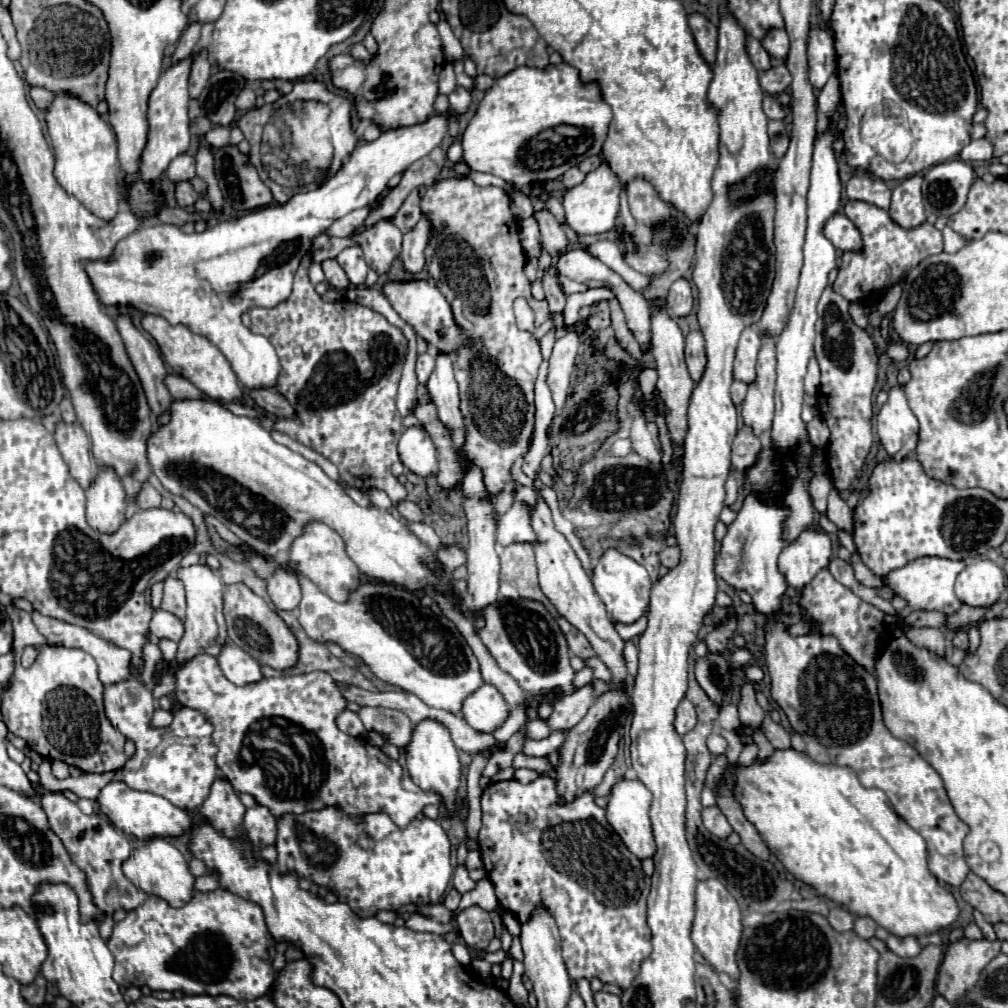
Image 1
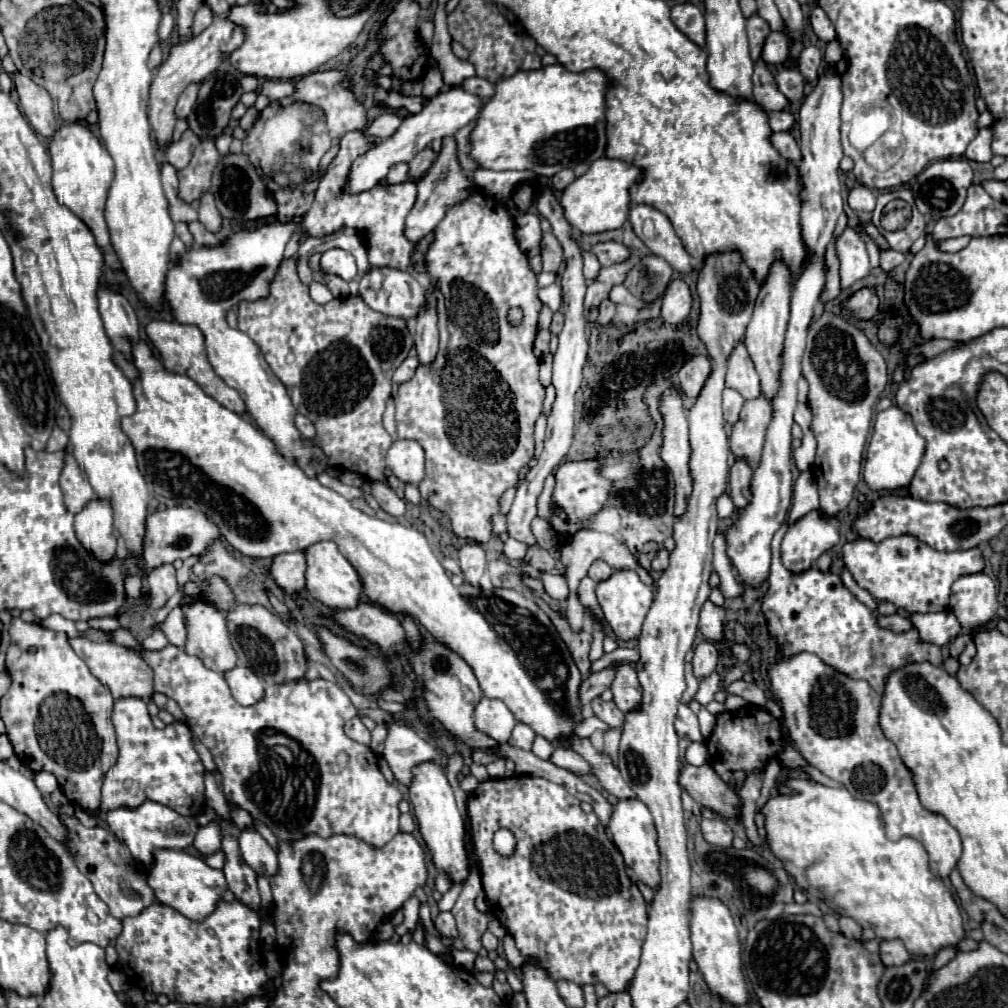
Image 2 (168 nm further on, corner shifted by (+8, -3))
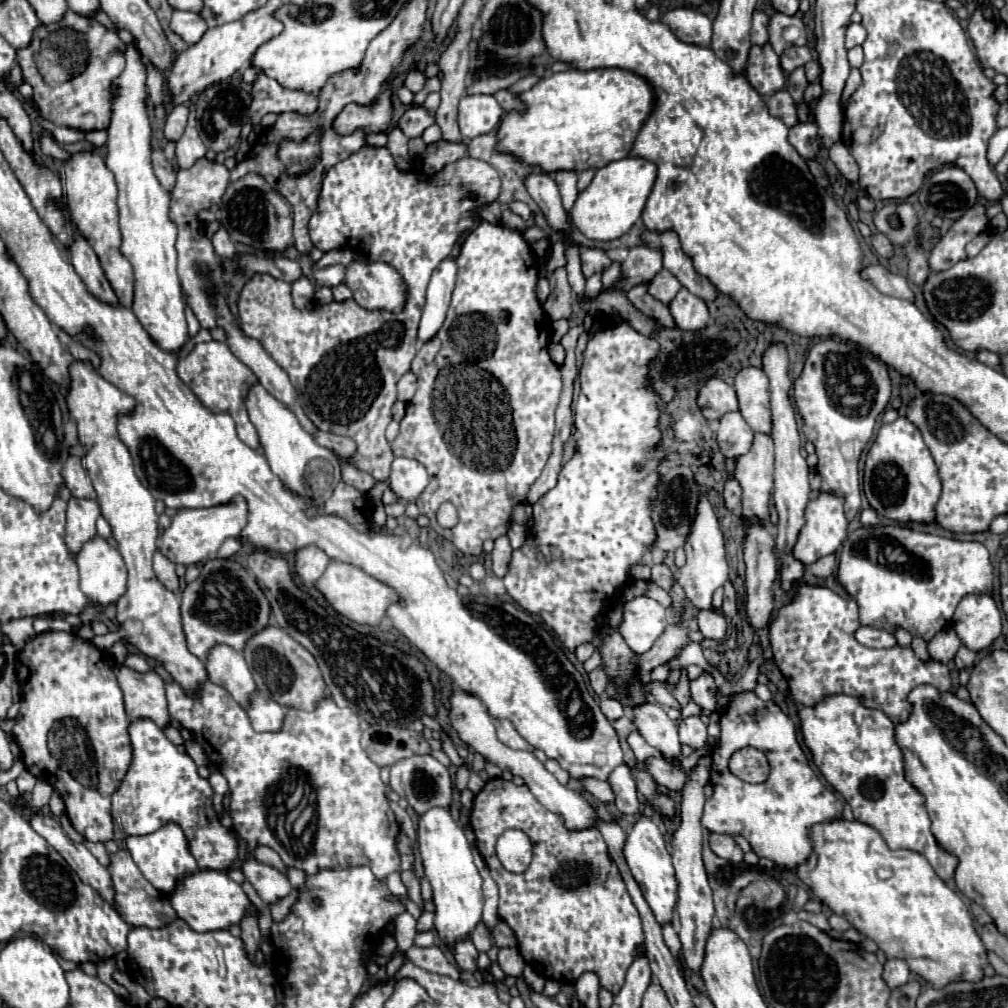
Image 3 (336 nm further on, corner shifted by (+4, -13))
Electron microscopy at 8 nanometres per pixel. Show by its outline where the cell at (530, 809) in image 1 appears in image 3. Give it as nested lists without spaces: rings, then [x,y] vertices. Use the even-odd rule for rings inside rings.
[[[490,779],[484,789],[474,797],[472,807],[472,829],[476,835],[476,847],[480,849],[492,879],[500,891],[498,917],[510,925],[518,939],[518,951],[524,961],[534,967],[544,979],[554,979],[560,983],[576,983],[578,977],[586,971],[596,973],[600,979],[600,987],[608,989],[616,995],[628,971],[628,965],[636,959],[638,947],[644,943],[644,931],[640,915],[626,891],[626,885],[616,869],[616,863],[610,859],[606,843],[596,827],[570,831],[564,825],[564,819],[558,813],[544,809],[530,793],[526,785],[518,787],[512,781]],[[506,829],[524,831],[534,847],[534,857],[530,867],[524,873],[506,871],[496,859],[496,839]]]

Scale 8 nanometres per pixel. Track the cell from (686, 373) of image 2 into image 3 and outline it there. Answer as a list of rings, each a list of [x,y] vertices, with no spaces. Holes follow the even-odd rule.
[[[712,377],[712,381],[706,381],[700,387],[698,405],[706,419],[720,419],[724,413],[738,409],[736,391],[732,385],[720,381],[718,377]]]

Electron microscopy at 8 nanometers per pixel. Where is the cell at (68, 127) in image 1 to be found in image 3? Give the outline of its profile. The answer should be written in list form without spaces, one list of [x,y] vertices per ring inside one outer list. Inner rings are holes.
[[[80,151],[74,153],[60,169],[62,177],[62,191],[66,193],[66,205],[72,215],[72,223],[78,227],[80,235],[92,245],[96,251],[100,265],[116,291],[120,305],[132,305],[132,265],[120,253],[120,229],[118,229],[118,209],[116,209],[116,179],[108,171],[104,159],[96,153]]]

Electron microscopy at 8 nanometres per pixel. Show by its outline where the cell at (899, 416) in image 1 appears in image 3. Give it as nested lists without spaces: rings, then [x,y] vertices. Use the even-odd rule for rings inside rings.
[[[906,417],[880,427],[866,457],[864,493],[880,517],[894,521],[934,521],[934,505],[940,497],[938,469],[918,427]]]

